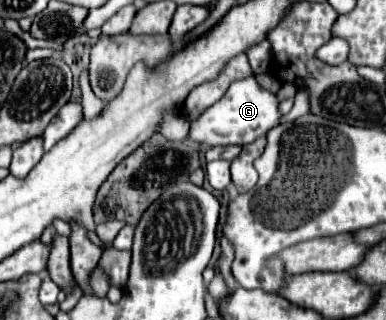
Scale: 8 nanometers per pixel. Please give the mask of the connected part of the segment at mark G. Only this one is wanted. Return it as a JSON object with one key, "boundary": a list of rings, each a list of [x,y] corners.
{"boundary":[[[254,75],[236,81],[230,85],[226,95],[216,101],[212,107],[208,107],[198,119],[190,125],[190,139],[204,143],[208,147],[214,145],[248,145],[254,143],[258,137],[266,135],[272,127],[280,125],[282,113],[280,113],[280,101],[276,93],[270,93],[268,89],[262,89]]]}

